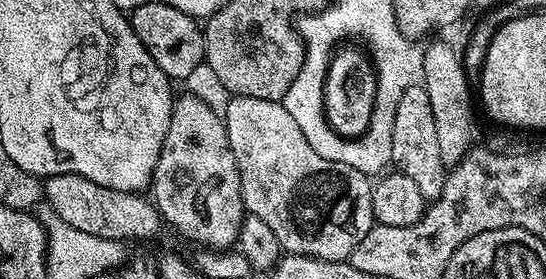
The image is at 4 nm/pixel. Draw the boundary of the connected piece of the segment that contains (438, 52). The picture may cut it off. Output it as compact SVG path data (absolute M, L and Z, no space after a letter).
M430 43L420 55L420 83L426 88L432 104L432 118L436 120L436 138L440 158L447 169L454 167L475 146L474 107L470 104L471 80L467 78L459 52L446 43Z

